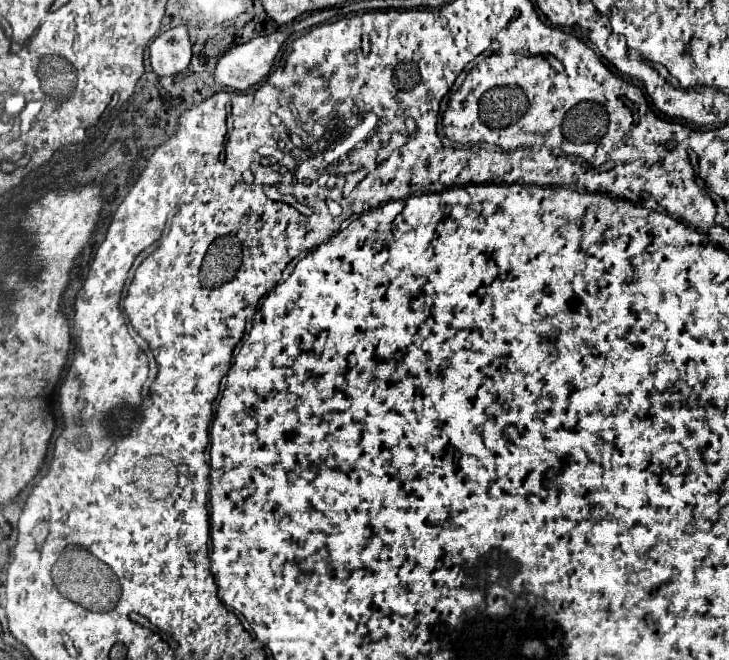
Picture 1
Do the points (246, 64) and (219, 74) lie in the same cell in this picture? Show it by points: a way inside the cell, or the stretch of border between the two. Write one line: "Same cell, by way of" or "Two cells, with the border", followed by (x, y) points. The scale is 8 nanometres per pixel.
Same cell, by way of (233, 60)

